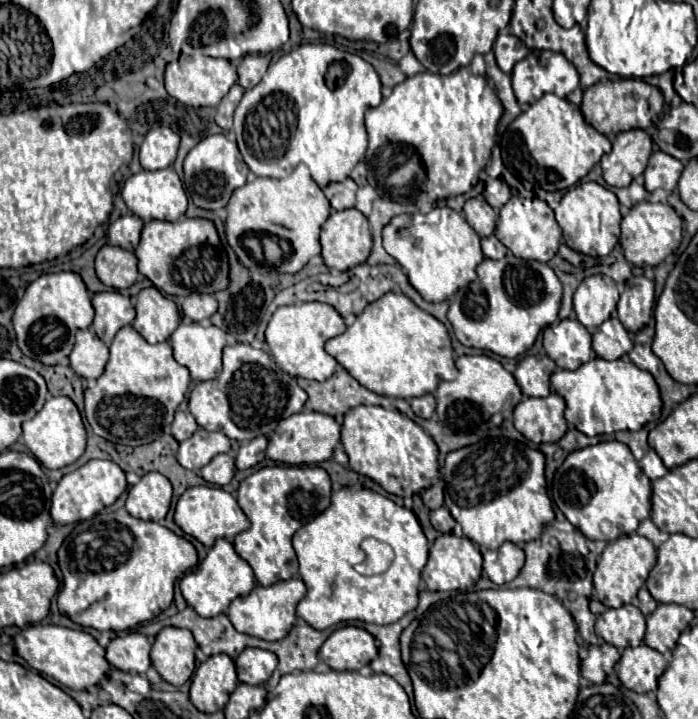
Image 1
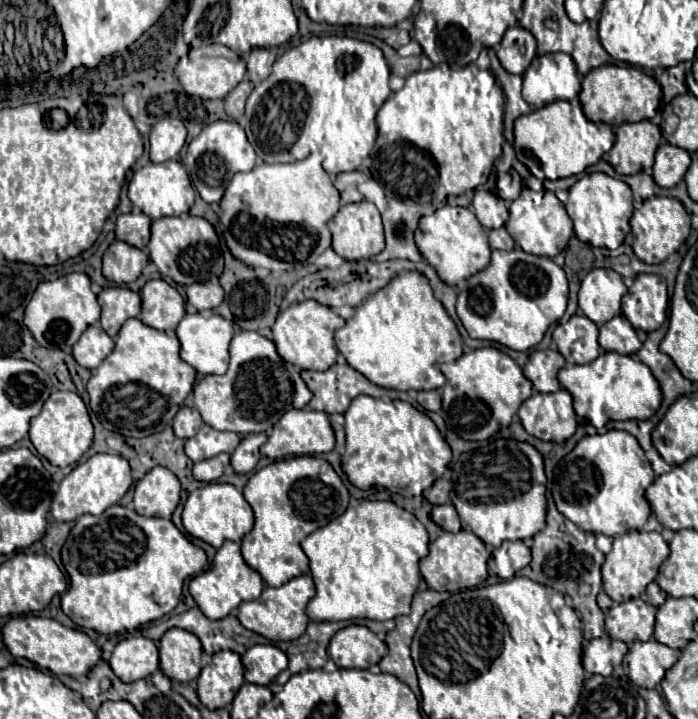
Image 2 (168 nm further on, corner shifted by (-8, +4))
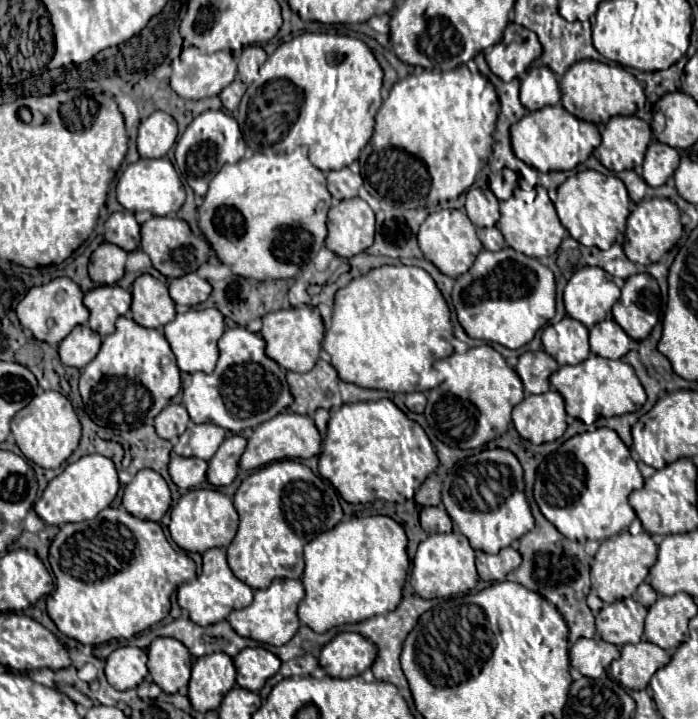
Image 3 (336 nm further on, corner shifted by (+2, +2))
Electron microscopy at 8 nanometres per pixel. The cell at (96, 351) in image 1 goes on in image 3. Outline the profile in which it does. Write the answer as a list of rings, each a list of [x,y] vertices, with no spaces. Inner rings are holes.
[[[75,326],[73,332],[59,344],[59,358],[65,366],[85,368],[99,352],[101,336],[89,326]]]

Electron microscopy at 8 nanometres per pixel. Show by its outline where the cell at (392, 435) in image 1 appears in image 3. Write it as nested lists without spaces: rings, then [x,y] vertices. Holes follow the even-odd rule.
[[[391,400],[343,404],[327,424],[319,474],[327,478],[349,504],[361,502],[405,502],[425,478],[435,472],[439,460],[425,430],[409,420]]]

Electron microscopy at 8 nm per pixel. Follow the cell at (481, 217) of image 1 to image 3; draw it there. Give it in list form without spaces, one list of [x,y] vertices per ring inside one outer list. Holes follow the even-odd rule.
[[[471,188],[467,192],[465,210],[469,220],[479,228],[491,228],[499,220],[499,200],[489,188]]]

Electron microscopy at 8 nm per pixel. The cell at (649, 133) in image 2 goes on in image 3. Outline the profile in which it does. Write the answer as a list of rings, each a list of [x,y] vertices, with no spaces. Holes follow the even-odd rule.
[[[617,116],[607,122],[605,132],[601,136],[601,146],[595,150],[595,154],[597,154],[599,162],[611,172],[635,170],[641,166],[649,142],[651,142],[651,126],[645,120],[641,120],[637,116]]]

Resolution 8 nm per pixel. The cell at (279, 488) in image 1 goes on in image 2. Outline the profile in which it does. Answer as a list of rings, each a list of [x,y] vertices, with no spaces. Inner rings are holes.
[[[295,456],[277,460],[255,472],[243,496],[255,512],[255,526],[241,542],[245,562],[261,574],[269,586],[283,586],[287,580],[307,574],[309,560],[301,550],[301,540],[341,516],[349,504],[349,492],[333,466],[317,456]]]

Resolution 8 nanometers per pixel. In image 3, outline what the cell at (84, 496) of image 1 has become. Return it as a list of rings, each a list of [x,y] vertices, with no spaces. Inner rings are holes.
[[[89,454],[73,464],[67,464],[65,470],[47,484],[43,496],[35,502],[33,508],[37,516],[51,526],[61,526],[67,522],[83,522],[95,518],[101,510],[105,510],[117,496],[117,490],[119,480],[115,464],[101,454]]]

